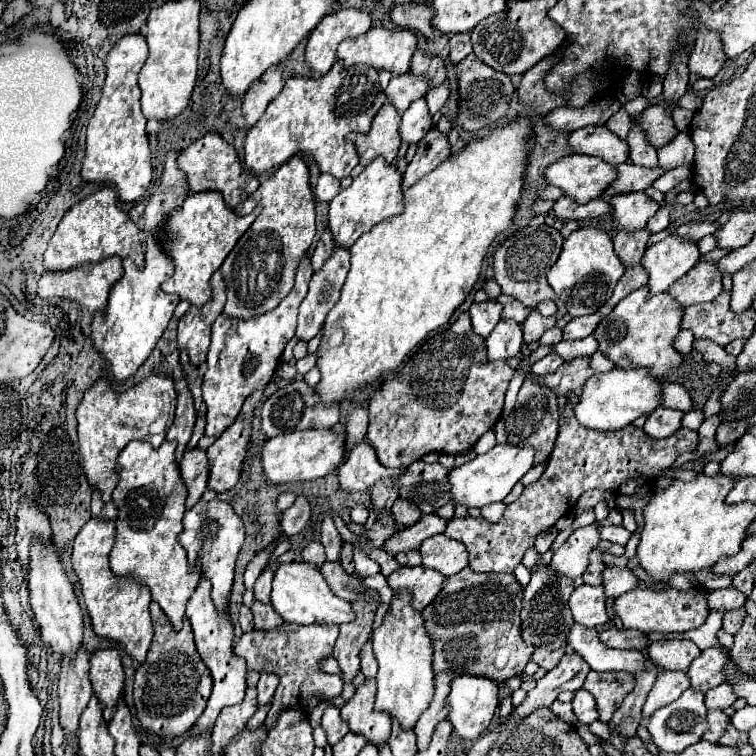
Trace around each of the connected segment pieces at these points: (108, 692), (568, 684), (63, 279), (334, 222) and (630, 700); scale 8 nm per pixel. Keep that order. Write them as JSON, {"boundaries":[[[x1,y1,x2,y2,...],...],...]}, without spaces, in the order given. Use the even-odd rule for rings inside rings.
{"boundaries":[[[99,650,91,656,91,686,95,698,103,704,105,722,113,718,123,692,123,666,117,650]],[[567,652,561,662,557,664,557,668,553,668,551,672,547,672,541,680,537,680,537,686,527,692,525,700,515,708,513,716,507,720,507,724,511,722,521,722,529,712,543,708,543,706,551,706,553,700,557,698,559,692,563,690,579,690,583,686,583,680,589,672,589,664,577,654,577,652]],[[115,256,109,260,97,262,97,264,83,264,79,268,67,270,67,272,45,272,39,280,37,294,41,298,53,298,53,296,69,298,69,300,81,302,91,314,97,314,97,312,103,314,107,300,109,300,109,292,121,280,121,276,123,276,123,266,121,266,121,260]],[[375,158,345,190,341,190,329,204,329,230,337,248,351,248,351,244,375,224,397,216,401,212,401,172,385,160]],[[647,664,647,672,643,676,635,676,637,684,633,692,623,700,621,708,613,714,609,722,609,730,615,736,629,738,636,734,636,730,642,718,641,710,649,690,653,688,653,682,657,678,657,668,653,664]]]}

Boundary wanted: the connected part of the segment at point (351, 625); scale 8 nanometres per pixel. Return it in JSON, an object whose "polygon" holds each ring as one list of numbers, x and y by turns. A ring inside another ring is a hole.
{"polygon":[[365,598,353,602,355,620,339,626,337,644,333,646,333,658,339,662,343,684,353,682,353,678,361,672,359,668,359,650,367,642,371,634,371,624,375,616,375,606]]}

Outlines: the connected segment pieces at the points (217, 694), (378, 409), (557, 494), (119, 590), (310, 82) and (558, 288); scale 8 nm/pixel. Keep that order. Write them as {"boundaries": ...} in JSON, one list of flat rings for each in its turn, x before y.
{"boundaries":[[[201,580,197,590,193,592,193,596,187,602,187,620,191,622,191,628,193,628,193,634,195,634,197,652,201,656,201,660,205,662,205,666,211,670,211,676,213,676,213,690,211,690,207,708,203,710,203,714,195,722,195,728,193,728,195,734,211,732,211,728,213,728,217,716,221,714,221,710,227,708,227,706,241,704,243,696,245,696,247,666,245,666,243,658,237,658,233,654,233,626,231,626,227,614,219,614,215,610,213,600,209,596,209,588,211,588,209,580]],[[463,312,455,320,455,324,431,334,409,358,409,362,393,378,385,380,375,396,371,396,365,442,373,446,377,460,385,468,407,468,411,462,421,460,429,452,451,456,467,454,469,450,473,450,477,440,499,420,511,378,513,370,505,360,487,362,485,340,473,332,469,314]],[[573,396,565,406,565,424,559,428,559,436,555,448,549,456,547,468,543,476,527,486,519,500,507,506,503,518,497,524,487,522,485,518,453,518,447,522,445,536,451,540,459,540,465,544,469,554,469,568,473,572,513,572,513,568,521,562,525,550,533,546,535,538,553,528,553,524,573,512,573,506,581,498,585,490,603,490,611,494,633,496,637,488,653,486,663,470,671,468,677,456,695,450,697,432,689,428,679,428,679,432,669,438,655,440,645,436,643,428,635,428,627,424,615,432,591,432,577,424,573,418,571,406,577,398]],[[91,518,77,534,73,542,73,570,79,578,81,592,91,616,91,624,97,636,115,640,125,648,135,664,143,664,147,648,153,638,153,624,149,616,151,594,147,586,135,584,131,578,117,578,109,568,109,552,115,544,115,524,103,524,101,518]],[[335,62,329,74,321,78,289,78,281,94,247,132,245,168,259,176,281,166,295,154,305,154,317,162,321,172,331,172,339,180,349,176,359,164,359,156,355,146,345,142,345,136,369,128,373,116,387,100,375,84,379,84,379,78,373,68,359,64,355,70,343,70,341,62]],[[587,226,575,230,565,240,557,262,547,272,547,282,553,288,553,292,565,302,567,314,577,318,577,316,587,316,597,312,611,298,613,288,617,286,623,272,625,268,613,252,611,236,599,228]]]}

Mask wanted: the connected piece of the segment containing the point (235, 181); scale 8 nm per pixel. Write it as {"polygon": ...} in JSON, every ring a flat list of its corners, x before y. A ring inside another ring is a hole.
{"polygon":[[209,132,203,138,195,140,193,144,189,144,185,150,179,152,177,158,179,168,185,172,187,176,187,186,189,192,207,192,207,190,217,190,223,194,227,208,235,208,237,204,241,204,243,200,247,200,257,188,259,188,259,180,255,176,251,176,247,170,241,168,241,162,237,158,237,152,231,144,227,144,219,134]]}

